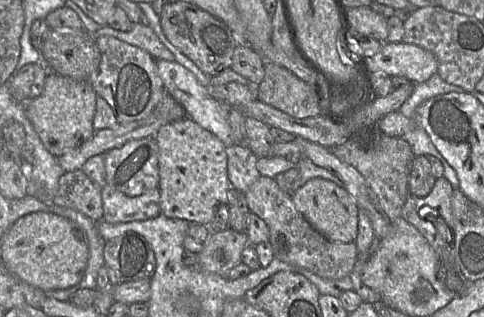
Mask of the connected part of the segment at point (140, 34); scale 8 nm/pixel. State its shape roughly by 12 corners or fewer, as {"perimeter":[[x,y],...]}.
{"perimeter":[[103,25],[92,36],[112,36],[156,60],[175,61],[148,25],[126,32]]}

